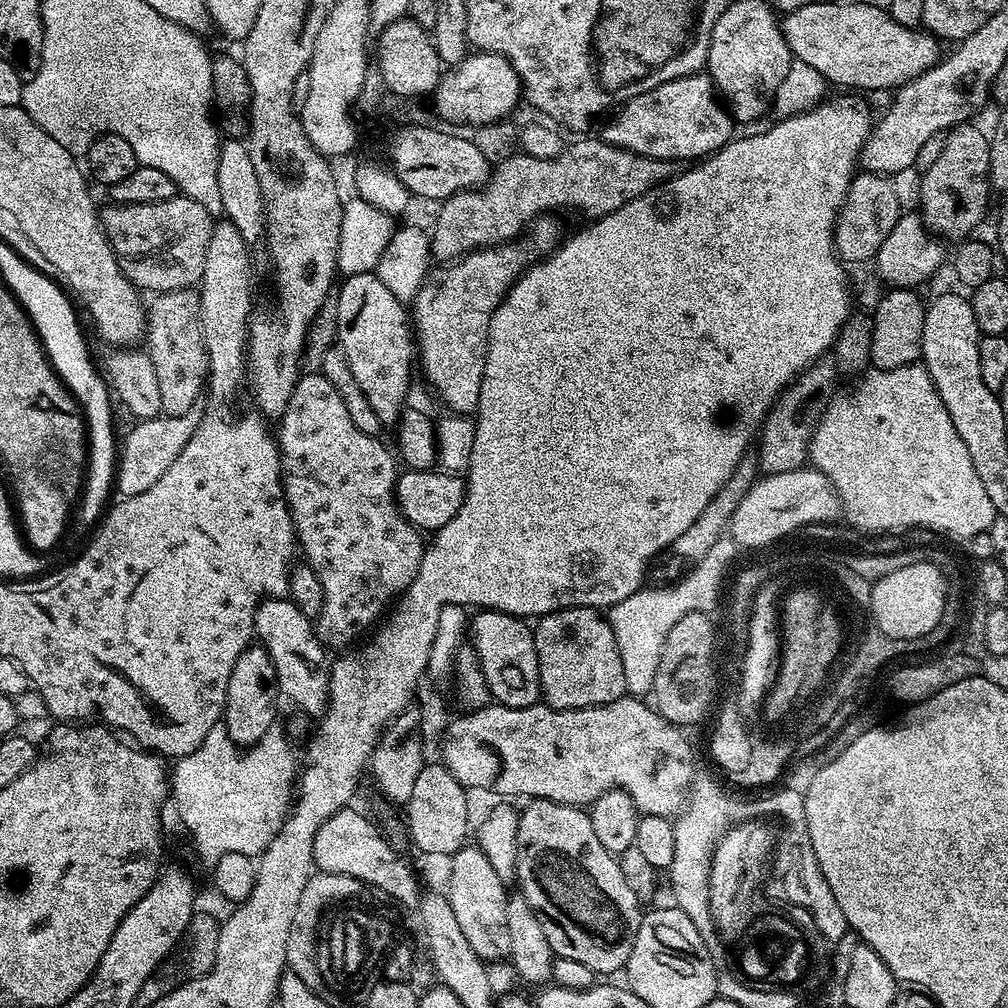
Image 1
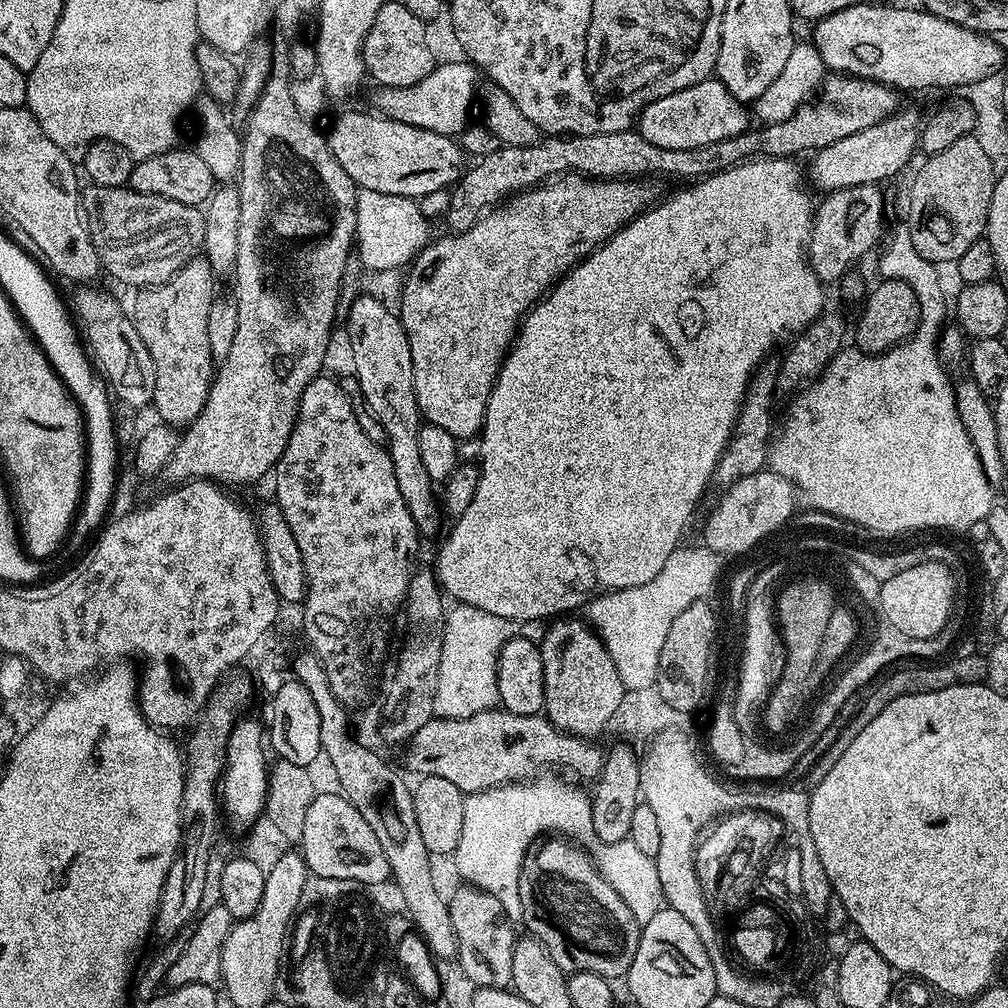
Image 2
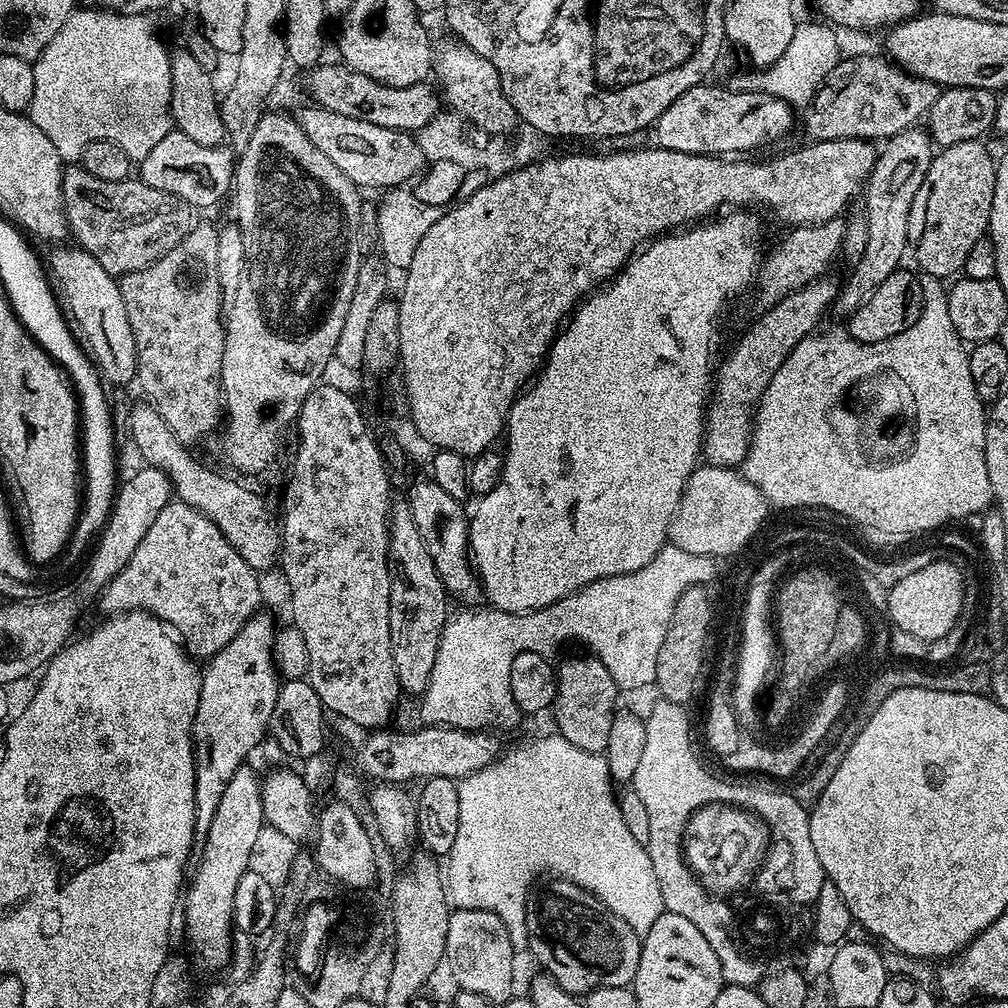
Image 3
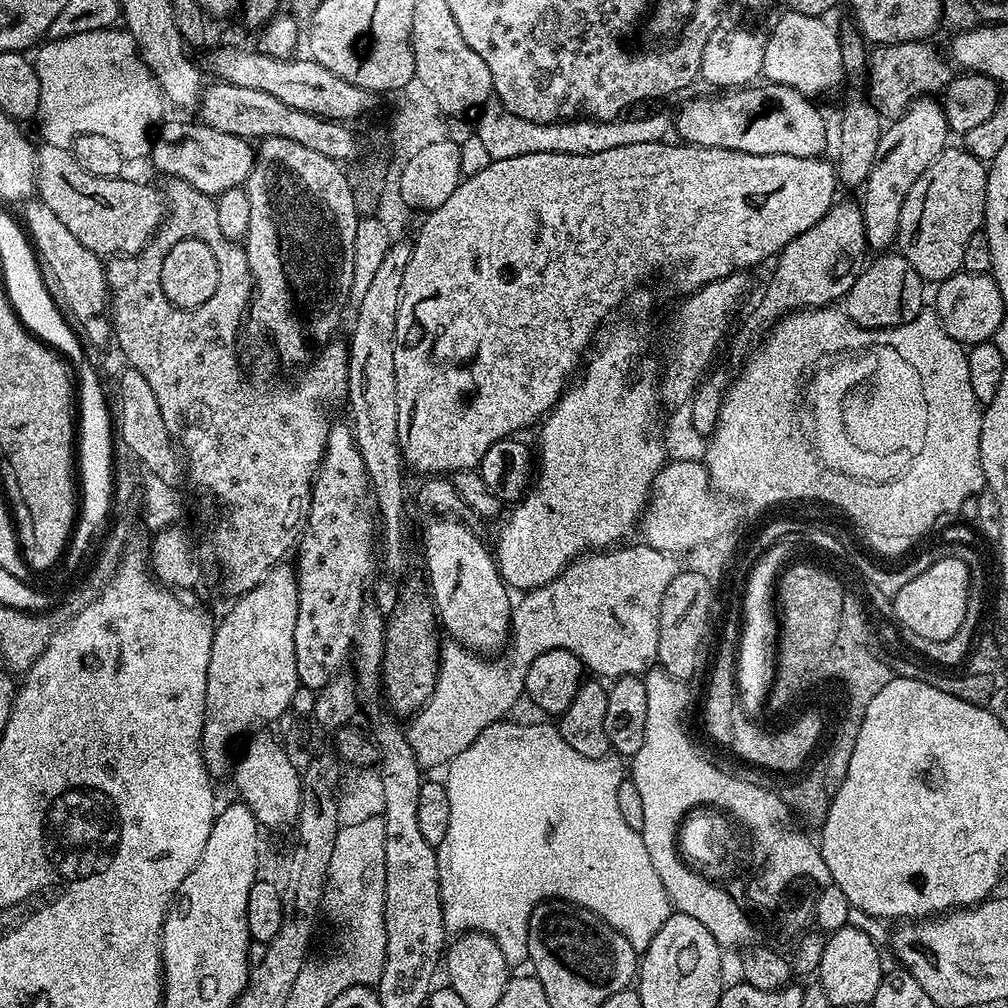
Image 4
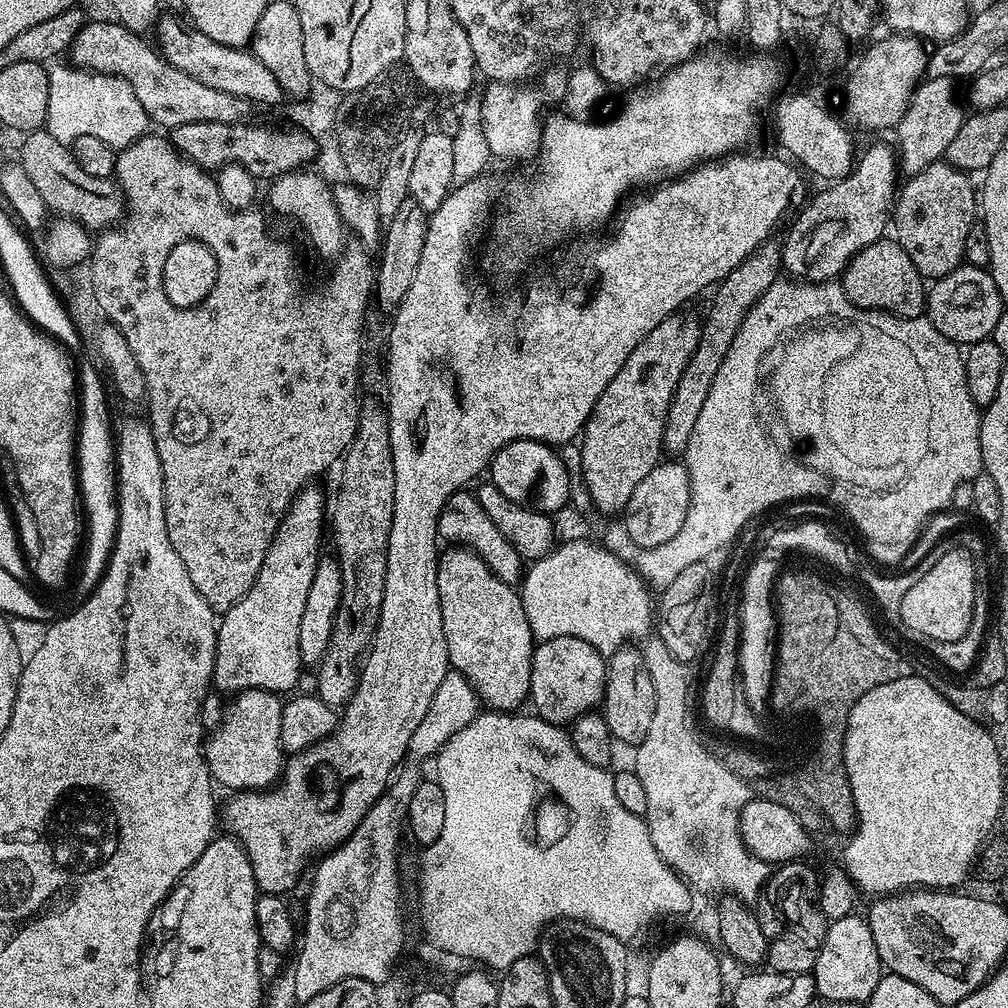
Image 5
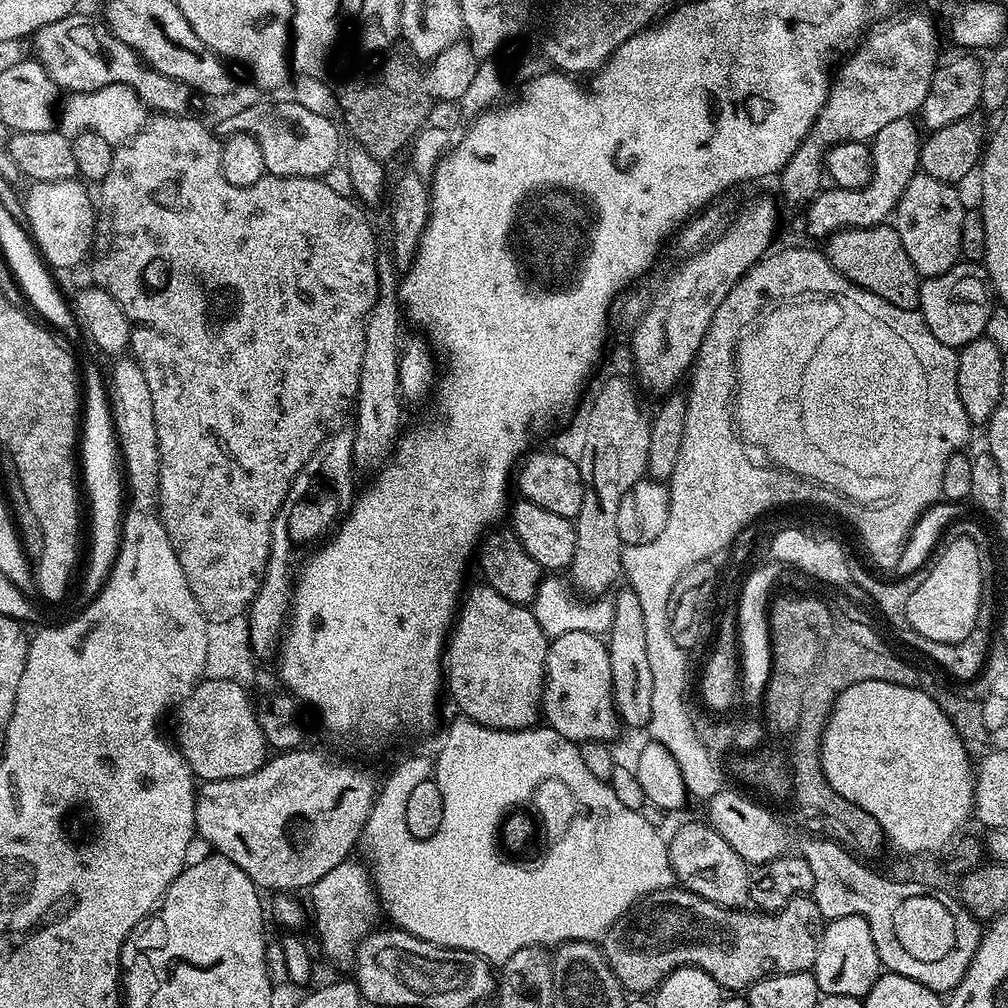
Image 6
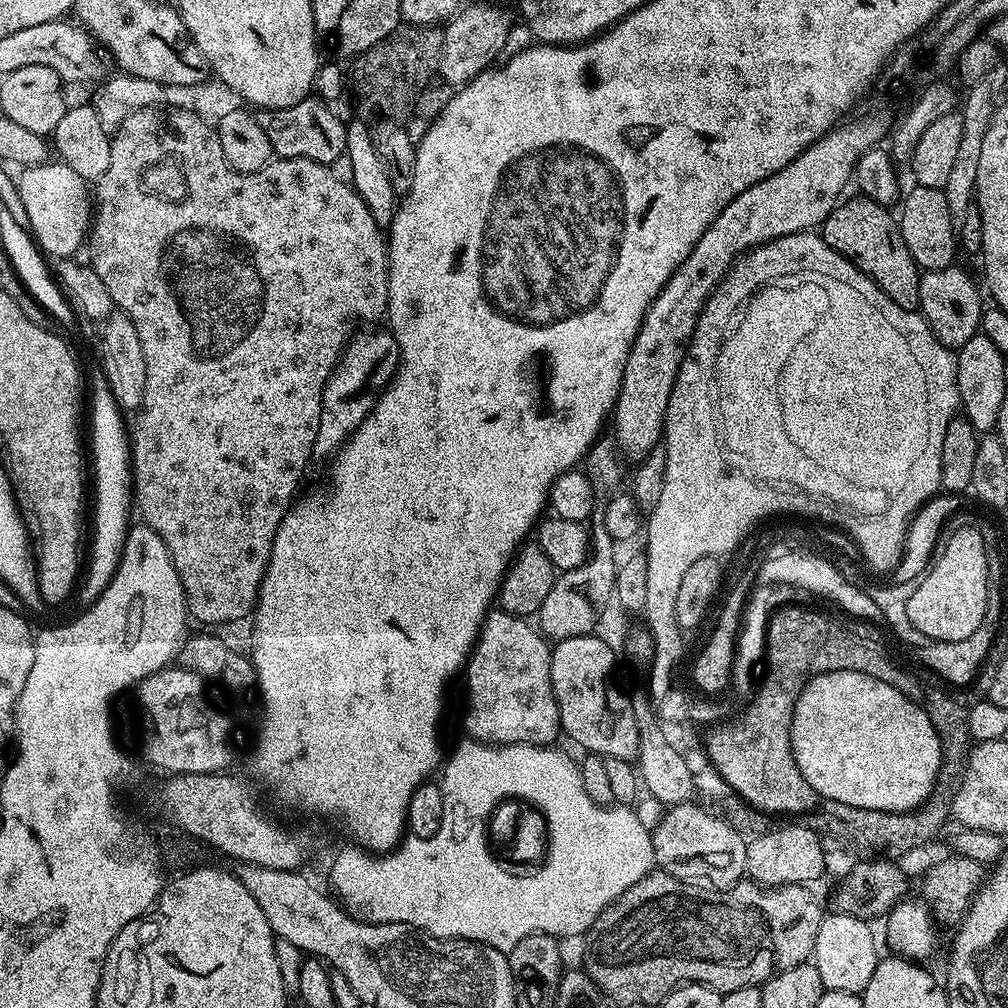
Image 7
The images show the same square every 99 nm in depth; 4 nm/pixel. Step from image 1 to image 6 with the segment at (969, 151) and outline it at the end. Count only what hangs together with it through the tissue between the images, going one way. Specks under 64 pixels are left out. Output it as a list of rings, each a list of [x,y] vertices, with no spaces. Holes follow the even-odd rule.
[[[917,174],[914,178],[910,178],[910,186],[906,186],[906,190],[898,202],[894,213],[894,227],[898,238],[902,238],[902,246],[906,246],[906,254],[910,254],[910,262],[914,262],[916,271],[920,273],[921,277],[946,274],[946,270],[953,268],[961,259],[962,218],[966,205],[956,191],[957,189],[953,185],[938,182],[938,178]]]

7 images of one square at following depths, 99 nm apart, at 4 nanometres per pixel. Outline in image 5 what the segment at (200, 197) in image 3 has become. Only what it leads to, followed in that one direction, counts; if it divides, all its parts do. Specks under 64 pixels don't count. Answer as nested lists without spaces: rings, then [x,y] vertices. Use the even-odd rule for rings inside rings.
[[[190,122],[171,129],[170,139],[189,160],[205,170],[223,170],[230,164],[239,164],[250,174],[268,182],[287,172],[295,172],[317,159],[317,137],[295,126],[263,128],[257,122],[223,124],[222,122]]]

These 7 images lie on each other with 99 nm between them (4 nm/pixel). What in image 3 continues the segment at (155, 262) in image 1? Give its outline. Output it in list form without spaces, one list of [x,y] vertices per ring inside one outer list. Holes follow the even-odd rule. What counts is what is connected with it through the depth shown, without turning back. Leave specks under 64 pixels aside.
[[[68,166],[65,167],[64,177],[62,178],[62,198],[64,199],[64,213],[68,219],[68,230],[73,240],[79,247],[85,248],[94,258],[98,258],[102,270],[106,270],[110,275],[117,278],[142,270],[146,266],[150,266],[158,258],[162,258],[170,251],[171,248],[179,248],[185,243],[184,239],[188,236],[188,231],[192,228],[192,215],[194,209],[192,205],[179,200],[174,194],[166,194],[166,190],[154,190],[154,186],[146,186],[138,178],[129,178],[119,180],[118,182],[106,182],[103,178],[94,178],[94,174],[90,174],[83,166]]]

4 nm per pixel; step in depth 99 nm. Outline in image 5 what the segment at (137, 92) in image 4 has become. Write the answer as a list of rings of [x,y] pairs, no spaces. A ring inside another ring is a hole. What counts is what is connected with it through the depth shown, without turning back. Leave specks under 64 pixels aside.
[[[56,62],[48,68],[48,109],[46,110],[46,130],[54,138],[58,138],[58,142],[63,144],[72,145],[72,143],[78,138],[86,138],[86,134],[92,135],[93,138],[102,138],[102,142],[106,142],[112,148],[117,150],[130,146],[135,140],[140,140],[150,128],[150,121],[146,110],[142,110],[142,102],[138,102],[138,98],[134,94],[134,90],[130,87],[124,79],[120,76],[107,76],[105,72],[93,72],[90,68],[77,68],[75,64],[71,62]]]

